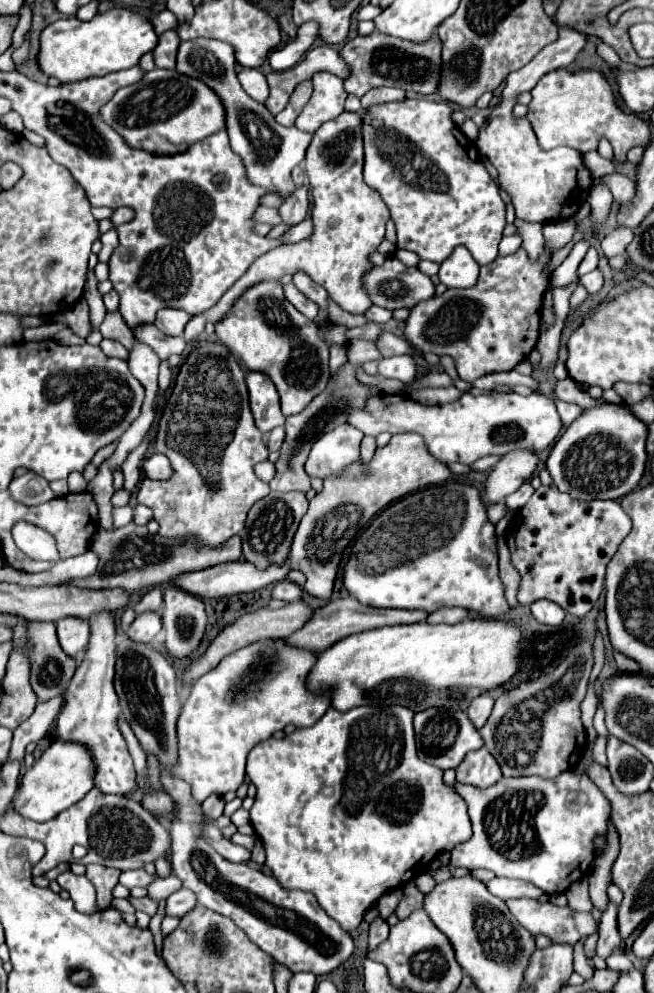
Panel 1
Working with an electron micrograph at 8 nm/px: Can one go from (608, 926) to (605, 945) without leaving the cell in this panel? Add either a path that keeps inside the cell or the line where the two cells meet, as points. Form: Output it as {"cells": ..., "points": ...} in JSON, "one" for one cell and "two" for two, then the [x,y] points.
{"cells":"one","points":[[611,939]]}

